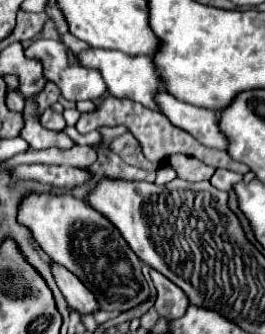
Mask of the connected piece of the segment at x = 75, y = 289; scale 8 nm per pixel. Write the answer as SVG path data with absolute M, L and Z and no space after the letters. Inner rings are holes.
M51 263L51 271L71 309L75 309L81 315L93 315L99 311L99 305L97 305L93 293L73 273L67 273L67 269L63 269L61 265L55 265L55 263Z

